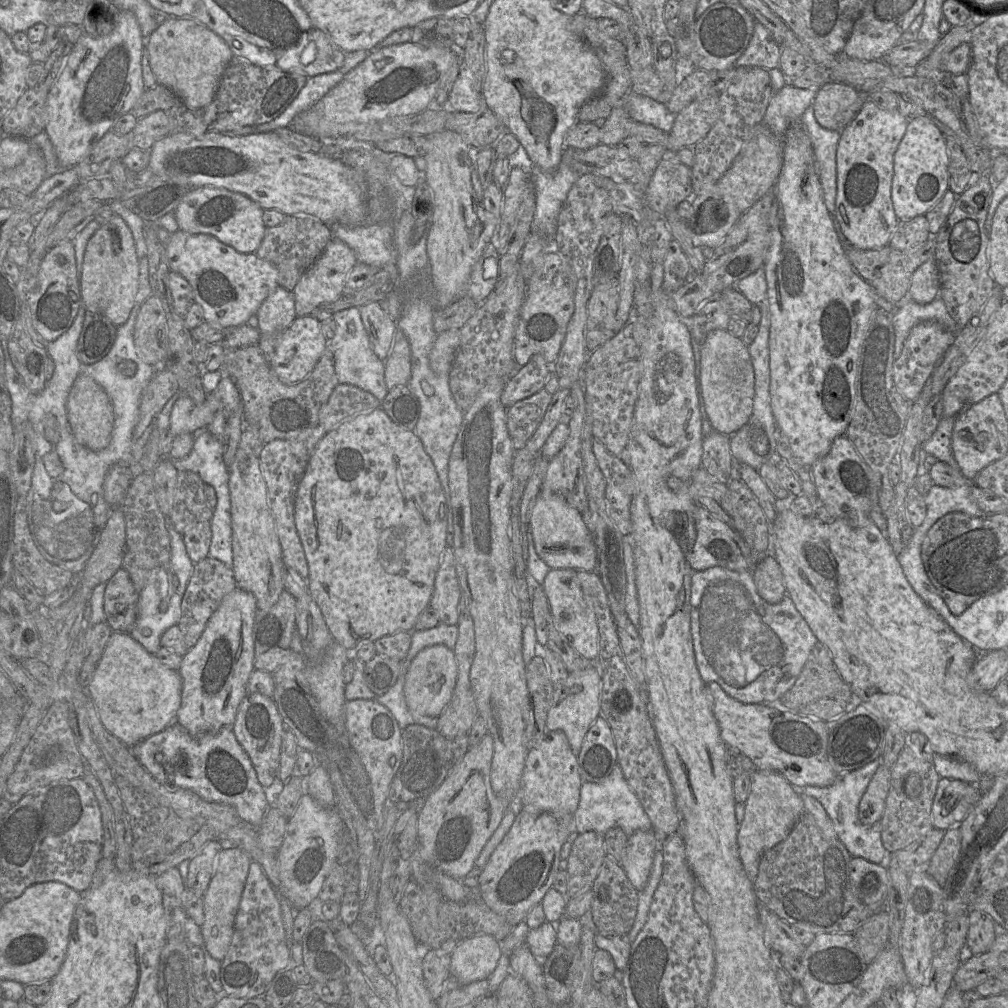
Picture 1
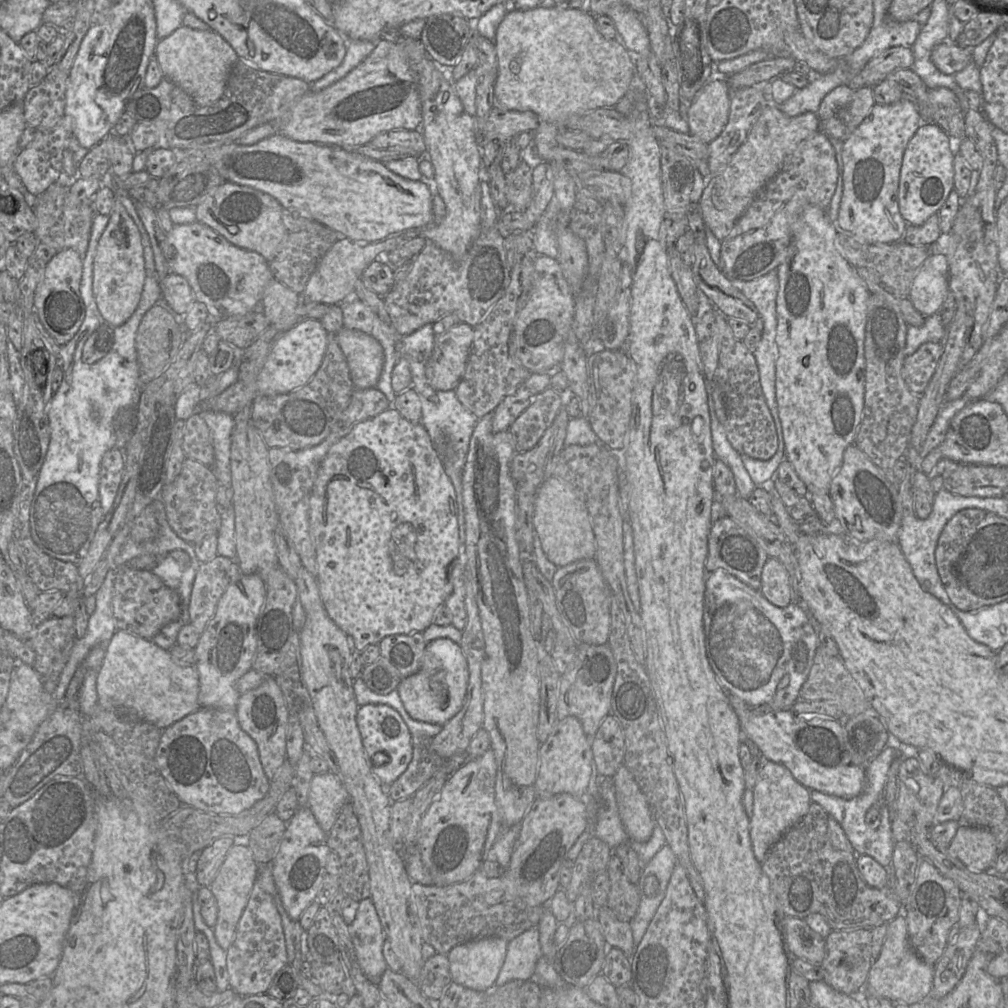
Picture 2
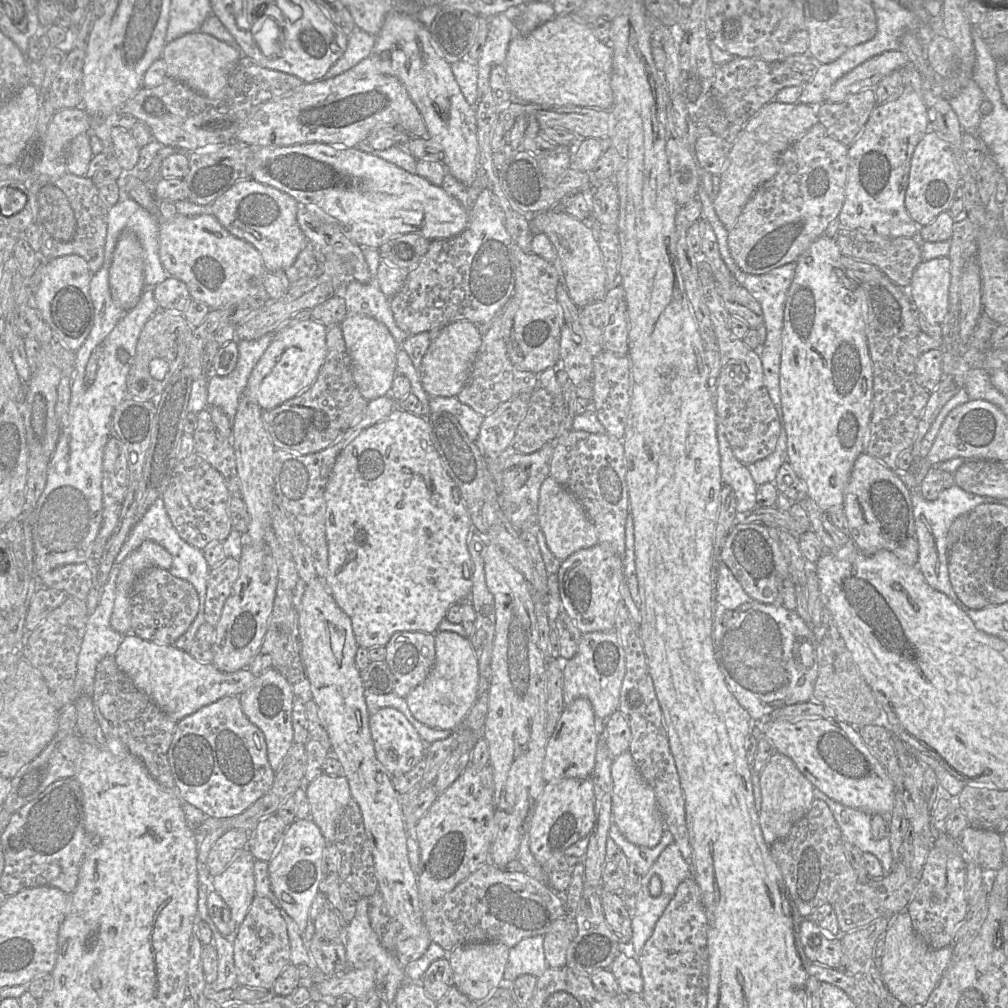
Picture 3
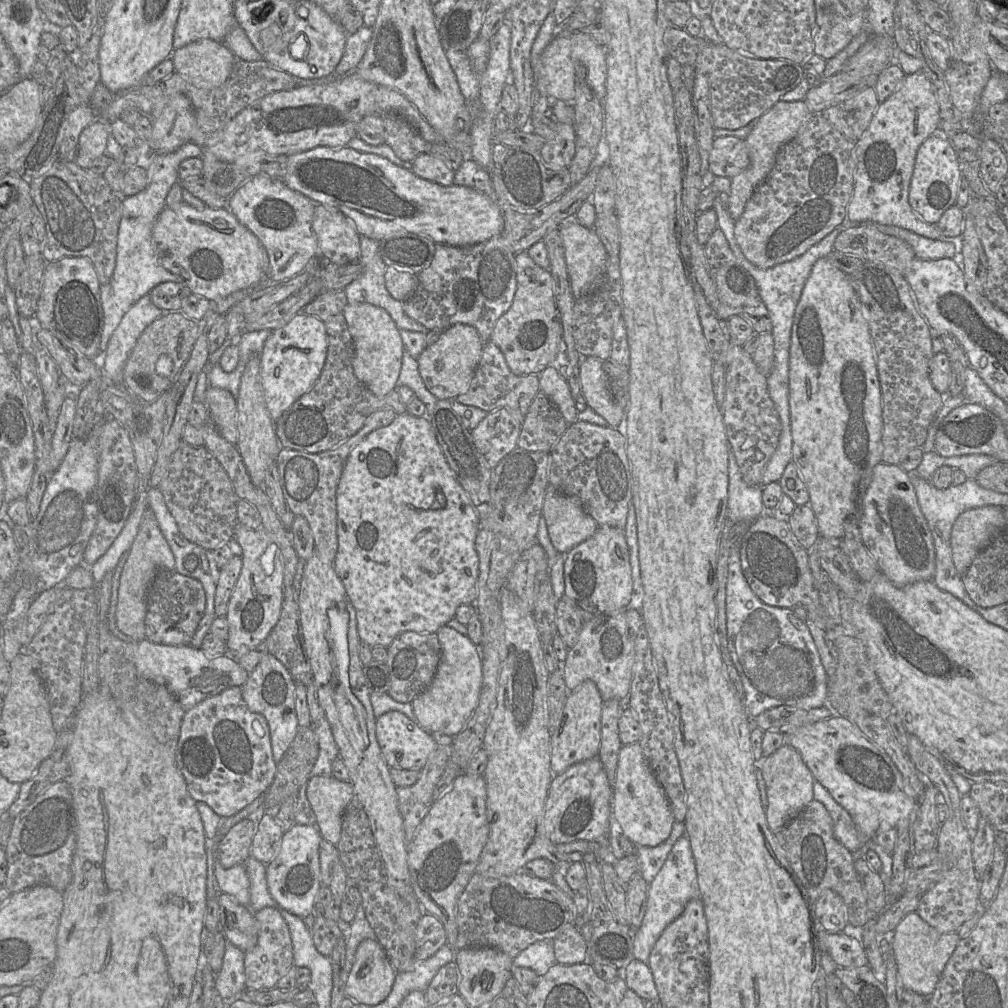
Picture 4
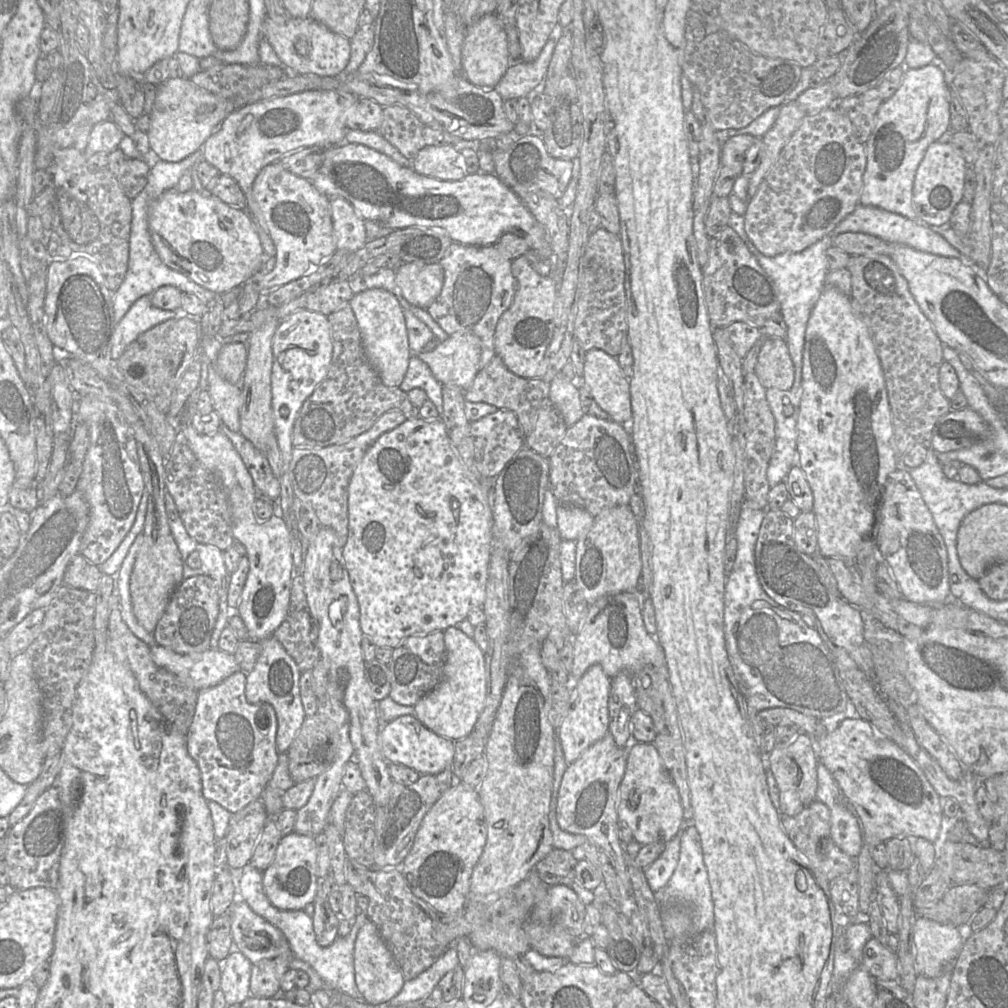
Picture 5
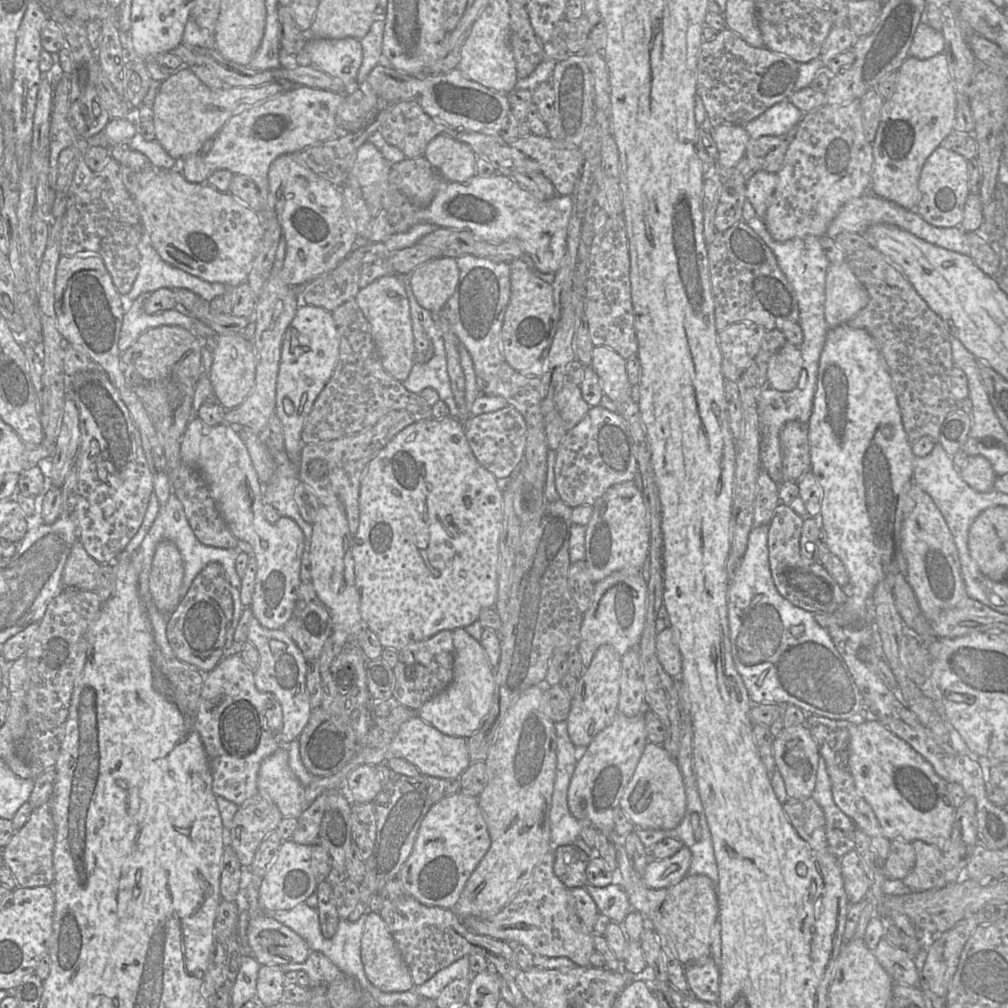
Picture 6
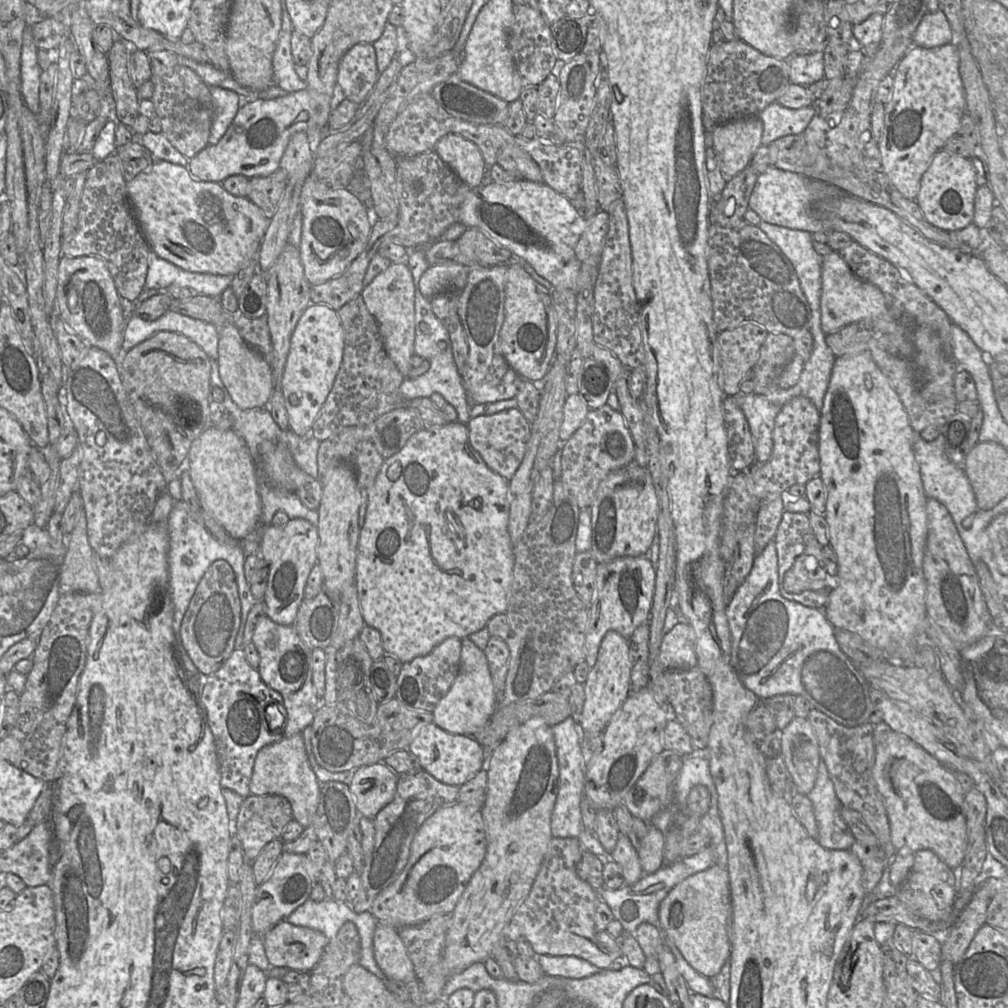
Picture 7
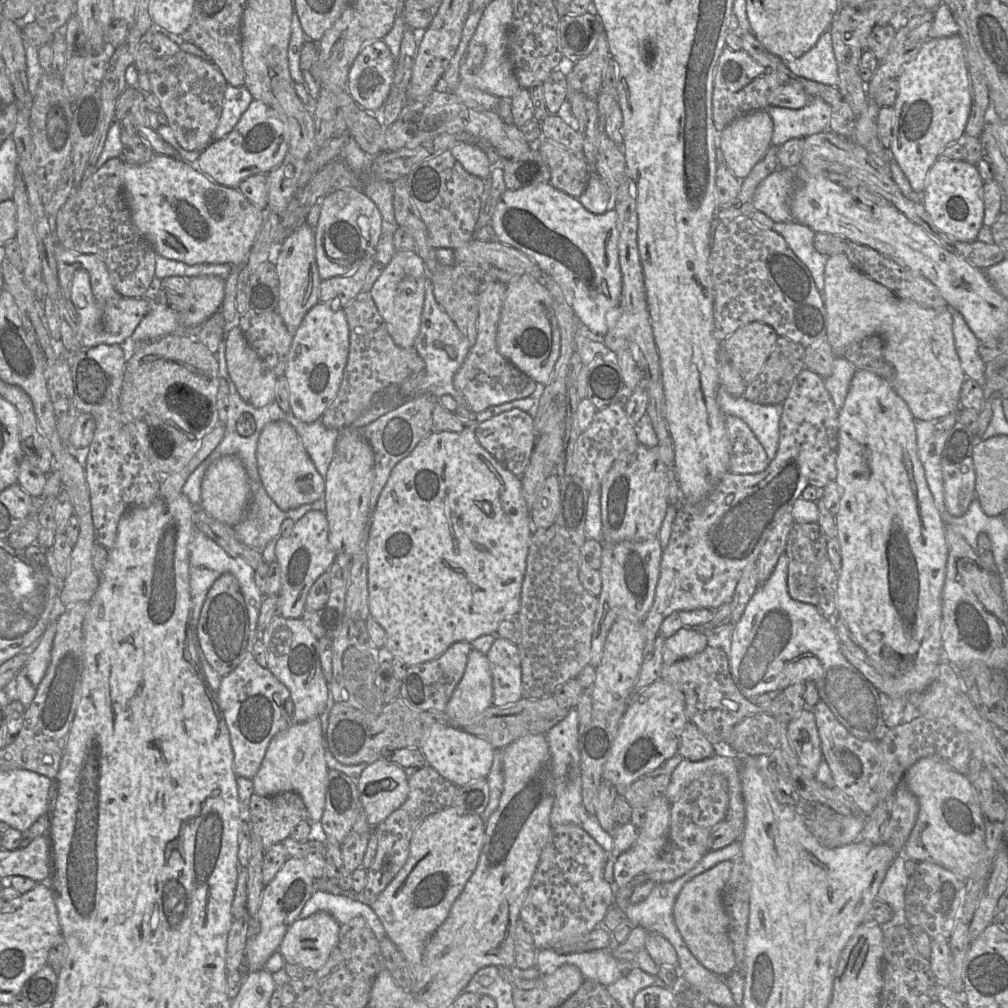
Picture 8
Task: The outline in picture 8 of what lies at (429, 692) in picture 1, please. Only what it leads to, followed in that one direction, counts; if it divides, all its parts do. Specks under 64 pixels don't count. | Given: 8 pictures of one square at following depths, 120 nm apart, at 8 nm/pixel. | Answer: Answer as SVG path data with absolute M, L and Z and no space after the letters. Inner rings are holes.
M471 649L464 674L453 691L444 711L451 725L472 725L492 706L493 680L485 654Z

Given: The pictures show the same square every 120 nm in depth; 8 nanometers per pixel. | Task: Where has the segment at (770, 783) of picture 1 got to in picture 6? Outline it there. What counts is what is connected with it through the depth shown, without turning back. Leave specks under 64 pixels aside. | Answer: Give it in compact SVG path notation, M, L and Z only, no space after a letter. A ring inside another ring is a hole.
M805 725L783 728L781 732L774 737L772 750L776 770L783 778L788 798L797 800L810 798L816 785L820 755L817 743L809 729Z

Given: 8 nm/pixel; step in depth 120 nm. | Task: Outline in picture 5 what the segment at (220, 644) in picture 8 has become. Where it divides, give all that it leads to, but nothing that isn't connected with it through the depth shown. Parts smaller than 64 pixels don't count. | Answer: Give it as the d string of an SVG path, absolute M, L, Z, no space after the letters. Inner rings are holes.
M196 575L183 579L172 593L153 636L158 645L180 654L205 652L212 649L210 641L218 614L219 596L209 576Z

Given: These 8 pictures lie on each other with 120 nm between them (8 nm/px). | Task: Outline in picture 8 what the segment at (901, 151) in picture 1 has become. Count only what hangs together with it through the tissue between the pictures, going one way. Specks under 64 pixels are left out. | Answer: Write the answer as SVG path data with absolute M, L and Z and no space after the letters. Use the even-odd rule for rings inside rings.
M939 157L927 174L921 203L937 229L954 240L973 242L984 225L984 183L975 165Z

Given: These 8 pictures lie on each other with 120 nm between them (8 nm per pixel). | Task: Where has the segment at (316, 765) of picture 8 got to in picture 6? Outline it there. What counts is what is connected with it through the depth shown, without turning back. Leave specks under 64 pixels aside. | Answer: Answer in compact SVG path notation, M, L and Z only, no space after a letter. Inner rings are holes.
M281 746L261 762L258 795L268 797L283 817L298 819L309 805L305 801L305 787L292 772L288 761L288 750Z

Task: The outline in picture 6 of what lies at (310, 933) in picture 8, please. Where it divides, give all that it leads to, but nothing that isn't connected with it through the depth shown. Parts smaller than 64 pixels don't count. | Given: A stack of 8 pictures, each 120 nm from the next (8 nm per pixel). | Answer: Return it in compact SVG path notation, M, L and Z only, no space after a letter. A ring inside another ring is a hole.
M264 914L250 915L247 939L260 965L302 963L311 952L297 933Z

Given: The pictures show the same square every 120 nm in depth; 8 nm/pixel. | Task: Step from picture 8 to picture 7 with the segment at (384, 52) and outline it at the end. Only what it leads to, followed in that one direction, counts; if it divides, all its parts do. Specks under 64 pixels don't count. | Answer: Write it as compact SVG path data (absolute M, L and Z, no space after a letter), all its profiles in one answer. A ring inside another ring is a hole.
M362 42L354 45L339 62L339 95L362 104L373 89L379 74L373 44Z

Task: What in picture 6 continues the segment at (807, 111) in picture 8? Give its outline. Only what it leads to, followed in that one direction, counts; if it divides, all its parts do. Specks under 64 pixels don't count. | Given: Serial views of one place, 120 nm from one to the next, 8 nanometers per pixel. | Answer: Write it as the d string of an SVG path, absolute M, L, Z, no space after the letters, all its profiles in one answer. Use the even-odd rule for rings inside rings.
M783 100L742 126L750 139L762 136L785 137L796 128L804 114L806 113L800 111L789 100Z

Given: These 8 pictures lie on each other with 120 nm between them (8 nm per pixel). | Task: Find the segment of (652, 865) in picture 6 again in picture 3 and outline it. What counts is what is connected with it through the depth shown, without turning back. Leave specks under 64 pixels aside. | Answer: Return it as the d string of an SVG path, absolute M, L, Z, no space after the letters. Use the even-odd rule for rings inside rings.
M614 822L610 825L608 837L616 843L620 851L628 858L629 864L633 864L642 877L649 871L661 852L674 841L671 832L665 829L655 847L637 846L623 836Z

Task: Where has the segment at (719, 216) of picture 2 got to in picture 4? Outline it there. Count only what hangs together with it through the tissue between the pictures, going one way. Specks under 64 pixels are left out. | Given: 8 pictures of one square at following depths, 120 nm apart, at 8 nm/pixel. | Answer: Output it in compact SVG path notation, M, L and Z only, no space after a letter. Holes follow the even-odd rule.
M804 99L792 102L780 100L755 121L752 130L744 139L749 150L750 165L745 171L731 178L726 210L732 219L736 221L741 216L747 201L771 172L778 151L796 136L812 115Z

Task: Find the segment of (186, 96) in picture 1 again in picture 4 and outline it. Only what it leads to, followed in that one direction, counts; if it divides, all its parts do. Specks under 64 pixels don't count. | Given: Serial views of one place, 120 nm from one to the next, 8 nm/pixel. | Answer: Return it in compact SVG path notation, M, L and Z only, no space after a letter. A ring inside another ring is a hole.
M200 39L173 51L176 73L197 88L213 89L230 75L236 57L223 42Z

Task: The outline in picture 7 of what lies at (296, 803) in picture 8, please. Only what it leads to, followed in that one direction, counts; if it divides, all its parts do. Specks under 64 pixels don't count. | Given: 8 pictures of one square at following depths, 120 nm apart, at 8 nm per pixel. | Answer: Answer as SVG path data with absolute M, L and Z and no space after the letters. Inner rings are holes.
M249 795L244 798L237 816L235 837L241 843L246 862L252 863L270 841L280 839L284 828L291 820L293 820L291 804L283 796Z

